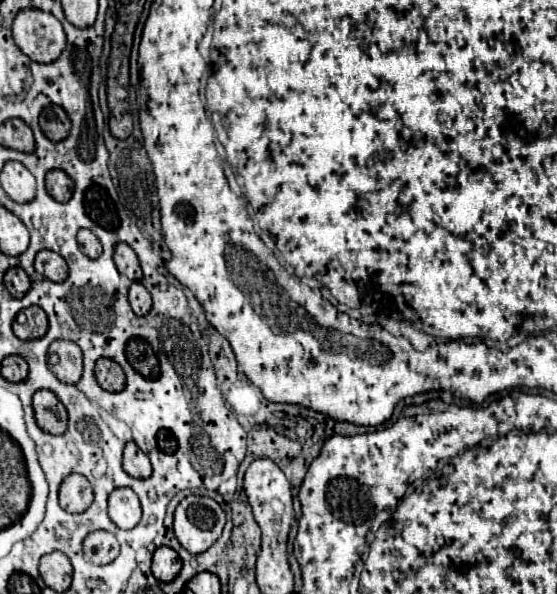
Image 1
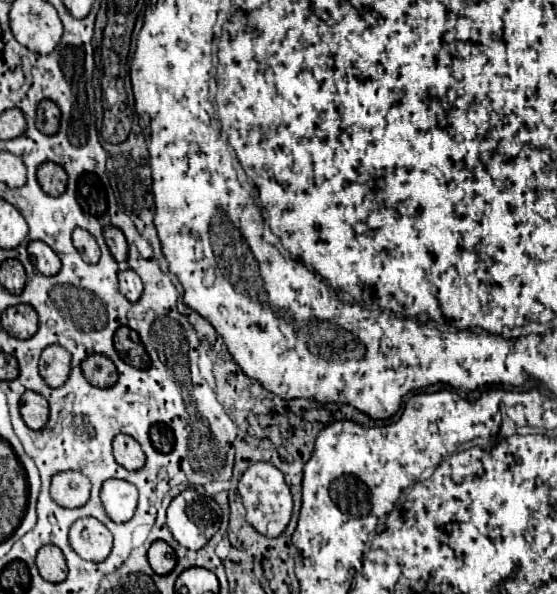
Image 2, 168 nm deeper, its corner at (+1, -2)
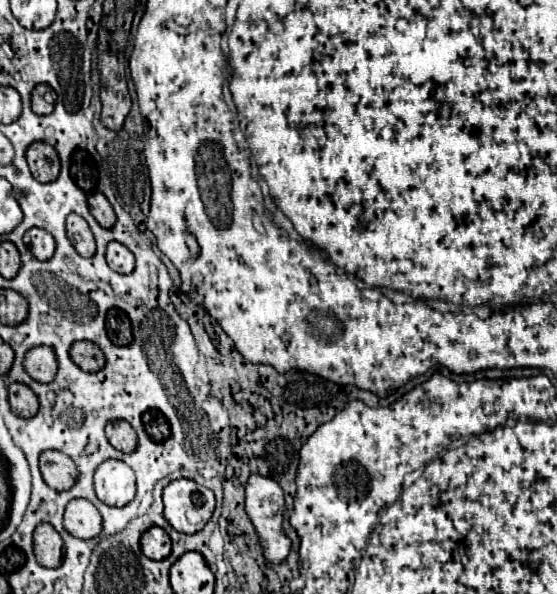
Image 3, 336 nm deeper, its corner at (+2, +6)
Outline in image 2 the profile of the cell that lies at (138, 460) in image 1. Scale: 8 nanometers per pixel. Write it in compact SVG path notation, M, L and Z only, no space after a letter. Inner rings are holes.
M118 434L112 442L112 448L114 448L116 462L120 466L124 466L126 470L138 470L146 462L146 456L144 456L140 444L128 434Z

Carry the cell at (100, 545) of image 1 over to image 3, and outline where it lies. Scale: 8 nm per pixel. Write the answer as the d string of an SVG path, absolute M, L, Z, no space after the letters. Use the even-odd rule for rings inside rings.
M71 500L65 510L65 530L81 540L101 534L101 514L89 500Z

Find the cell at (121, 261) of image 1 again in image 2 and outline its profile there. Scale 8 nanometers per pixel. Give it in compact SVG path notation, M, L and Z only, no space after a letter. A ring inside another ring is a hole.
M104 226L104 240L108 250L112 252L112 256L116 258L116 262L126 260L126 238L122 234L122 230L118 230L116 226Z

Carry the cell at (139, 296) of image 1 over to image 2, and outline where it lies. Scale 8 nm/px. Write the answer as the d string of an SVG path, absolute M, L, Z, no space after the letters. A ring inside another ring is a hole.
M120 270L118 272L118 282L120 282L120 292L128 298L128 300L138 300L138 296L142 294L142 280L134 270Z

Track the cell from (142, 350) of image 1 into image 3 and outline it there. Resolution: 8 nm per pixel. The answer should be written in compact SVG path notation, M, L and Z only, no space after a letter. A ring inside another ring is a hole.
M117 308L110 310L107 315L107 334L118 346L126 346L133 341L131 323L125 312Z

